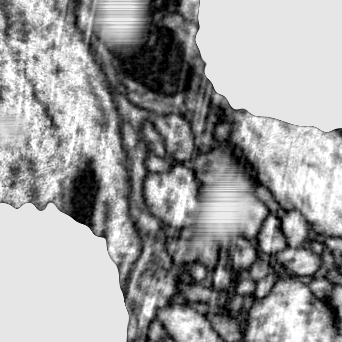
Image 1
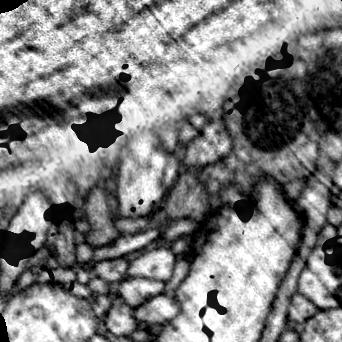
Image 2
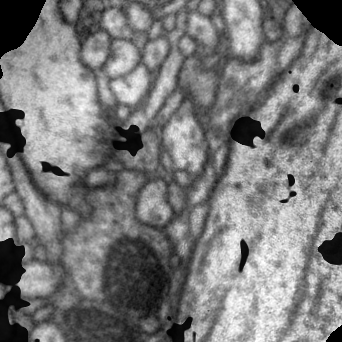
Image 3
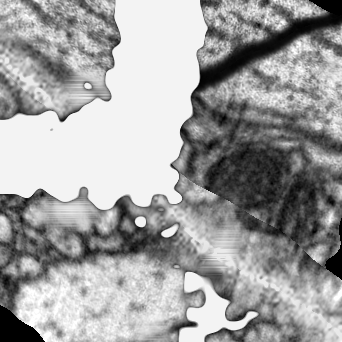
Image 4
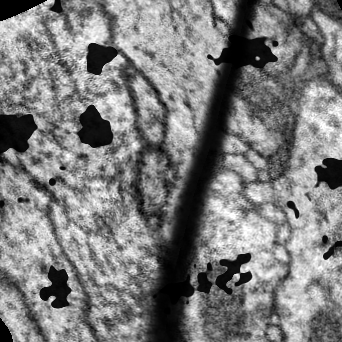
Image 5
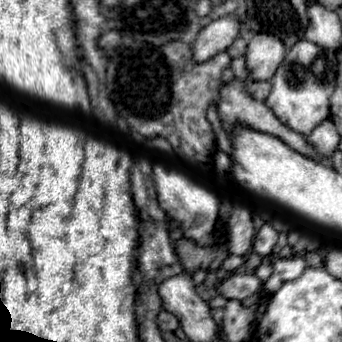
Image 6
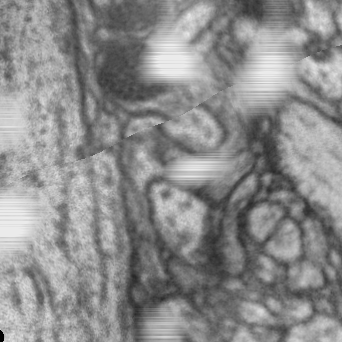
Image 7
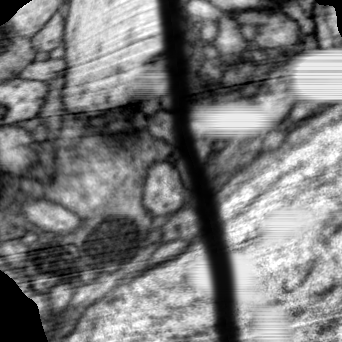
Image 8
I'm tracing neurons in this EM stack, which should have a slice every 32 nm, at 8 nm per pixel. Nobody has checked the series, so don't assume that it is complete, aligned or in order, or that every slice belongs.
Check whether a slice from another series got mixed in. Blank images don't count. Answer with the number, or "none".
5

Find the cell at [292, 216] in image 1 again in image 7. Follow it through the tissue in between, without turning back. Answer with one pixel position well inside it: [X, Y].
[316, 239]

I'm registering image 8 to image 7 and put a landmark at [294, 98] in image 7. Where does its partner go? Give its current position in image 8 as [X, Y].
[62, 110]

